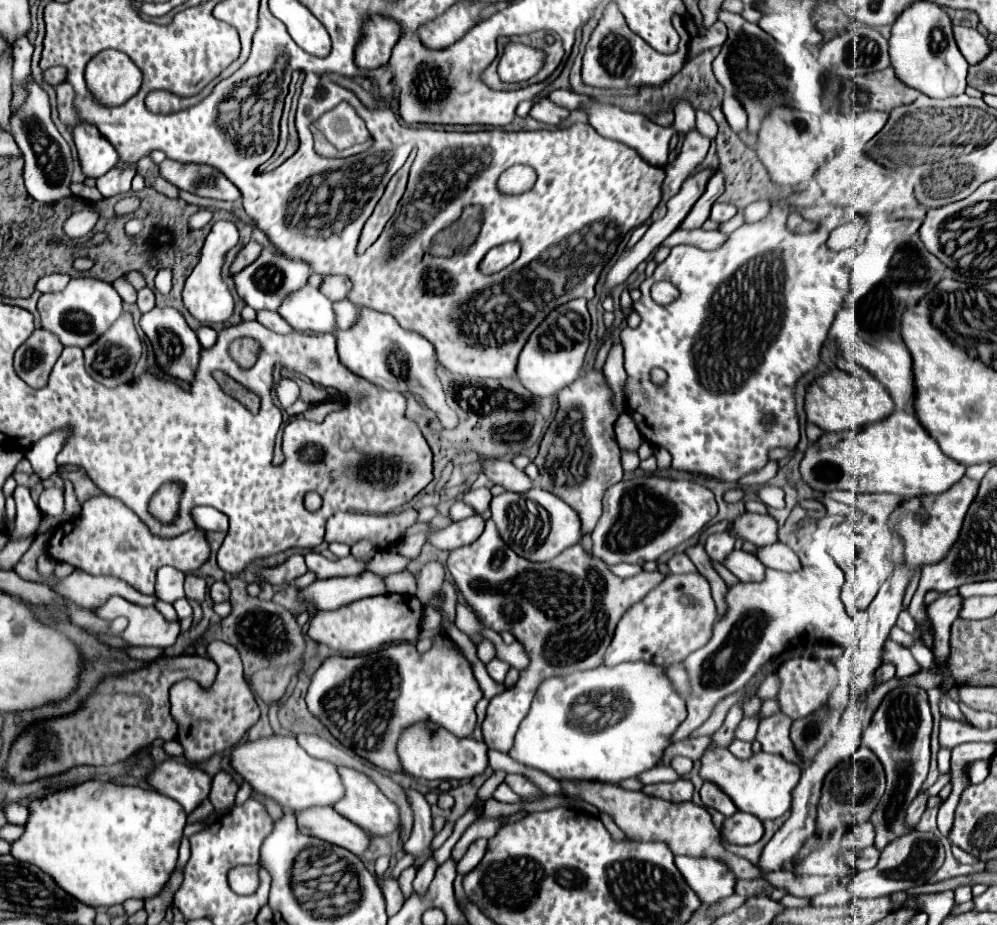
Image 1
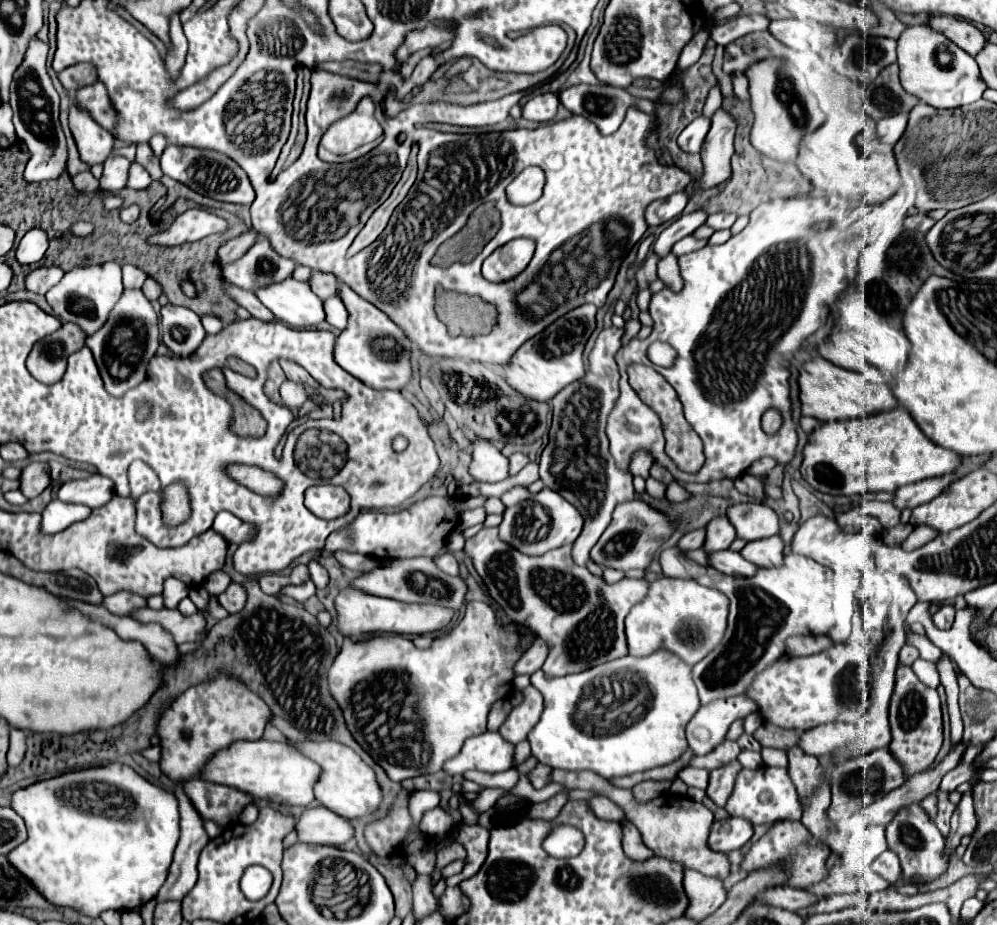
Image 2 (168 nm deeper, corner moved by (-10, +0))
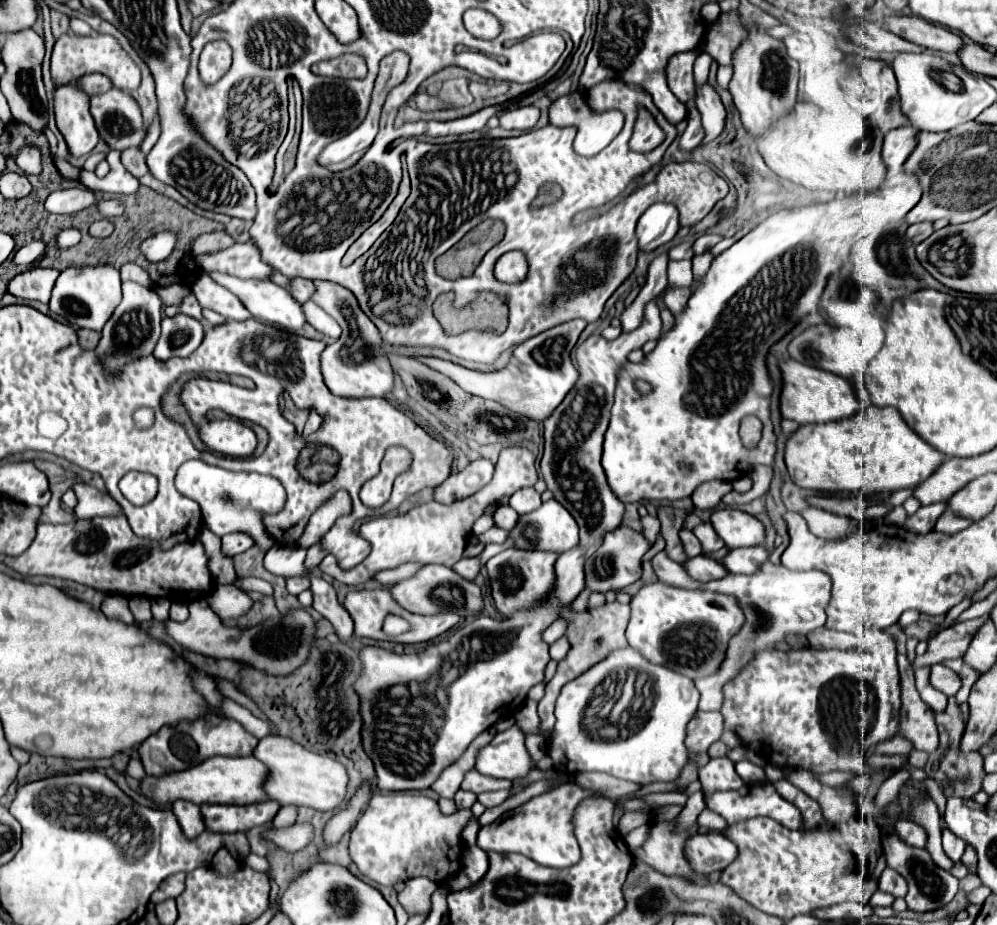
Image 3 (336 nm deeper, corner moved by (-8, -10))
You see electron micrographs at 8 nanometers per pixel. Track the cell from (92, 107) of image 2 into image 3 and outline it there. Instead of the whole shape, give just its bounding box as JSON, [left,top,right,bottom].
[90,90,144,150]

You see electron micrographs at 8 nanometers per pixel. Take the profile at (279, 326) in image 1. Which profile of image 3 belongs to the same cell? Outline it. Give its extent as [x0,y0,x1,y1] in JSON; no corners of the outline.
[192,276,252,320]

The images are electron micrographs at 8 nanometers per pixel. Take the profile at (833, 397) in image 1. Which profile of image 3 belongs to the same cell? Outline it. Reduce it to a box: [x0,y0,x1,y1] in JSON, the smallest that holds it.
[780,360,862,424]

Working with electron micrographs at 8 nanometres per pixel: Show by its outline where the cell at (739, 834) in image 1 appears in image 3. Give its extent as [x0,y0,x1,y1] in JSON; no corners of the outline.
[684,832,736,876]

